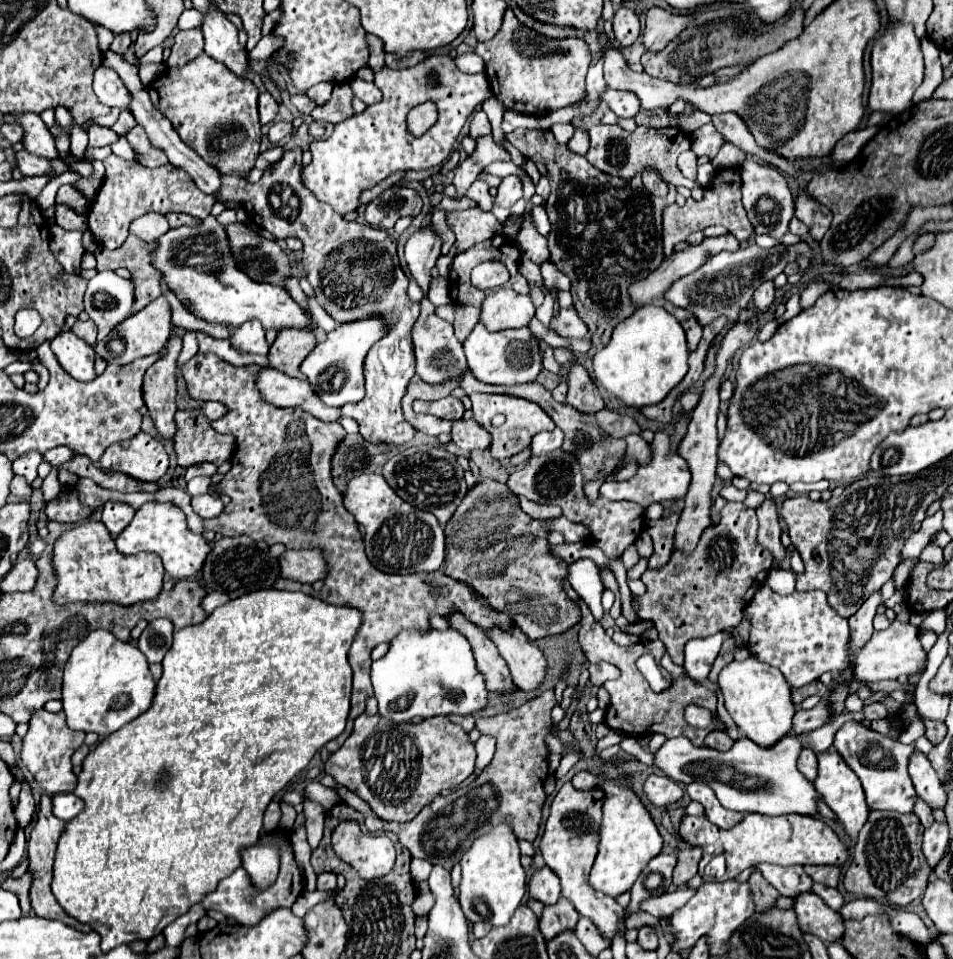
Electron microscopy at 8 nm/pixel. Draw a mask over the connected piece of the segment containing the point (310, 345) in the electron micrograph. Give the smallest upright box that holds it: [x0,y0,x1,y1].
[269,329,317,379]

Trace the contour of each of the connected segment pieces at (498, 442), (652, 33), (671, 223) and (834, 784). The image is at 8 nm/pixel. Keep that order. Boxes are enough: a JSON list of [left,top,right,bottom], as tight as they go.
[[469,393,555,459],[643,7,687,51],[663,167,753,255],[815,749,869,837]]

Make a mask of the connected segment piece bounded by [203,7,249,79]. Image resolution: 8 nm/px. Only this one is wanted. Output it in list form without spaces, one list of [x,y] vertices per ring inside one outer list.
[[[213,7],[203,21],[205,53],[223,63],[237,77],[245,79],[249,71],[249,51],[237,41],[237,27],[225,19],[225,15]]]

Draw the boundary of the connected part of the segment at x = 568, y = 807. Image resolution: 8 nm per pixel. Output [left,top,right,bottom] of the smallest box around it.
[541,783,625,941]

